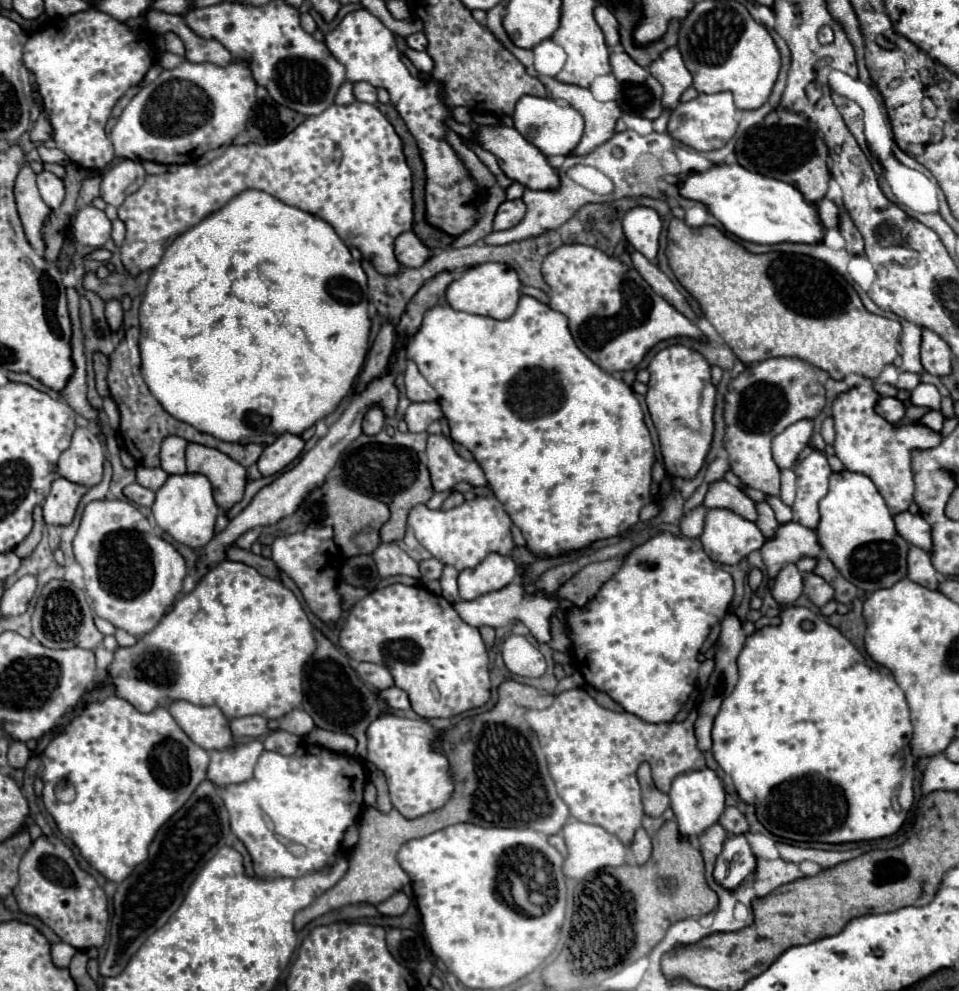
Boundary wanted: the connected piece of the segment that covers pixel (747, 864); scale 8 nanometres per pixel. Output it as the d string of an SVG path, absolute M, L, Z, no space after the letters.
M730 835L724 841L724 849L718 855L714 879L726 887L734 889L756 869L756 857L744 835Z

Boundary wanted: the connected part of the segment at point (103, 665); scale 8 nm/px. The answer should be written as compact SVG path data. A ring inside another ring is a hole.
M98 647L94 653L96 653L96 667L98 667L100 671L108 669L108 665L110 665L110 663L112 663L112 659L114 659L114 653L106 651L104 647Z

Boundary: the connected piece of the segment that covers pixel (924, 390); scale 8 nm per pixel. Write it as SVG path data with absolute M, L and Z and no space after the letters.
M918 383L918 387L912 391L912 397L910 401L914 405L922 405L922 407L928 407L928 409L940 409L940 393L934 385L928 385L928 383Z

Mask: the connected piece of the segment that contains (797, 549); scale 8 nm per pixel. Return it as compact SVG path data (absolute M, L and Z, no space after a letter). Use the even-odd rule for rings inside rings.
M788 521L788 523L778 525L776 535L772 539L764 541L760 553L762 553L762 561L768 569L770 587L772 587L778 571L784 565L796 563L802 557L820 557L822 547L812 529L802 527L800 523Z

